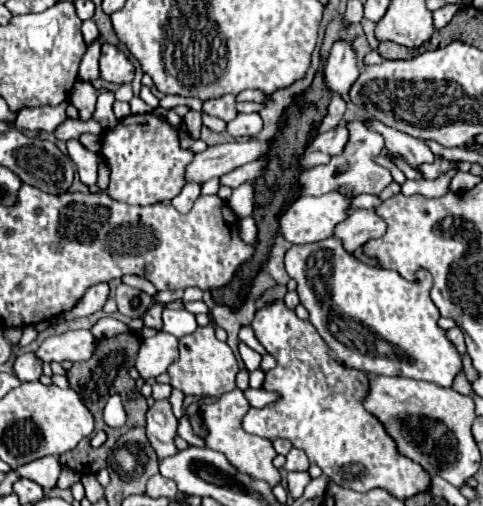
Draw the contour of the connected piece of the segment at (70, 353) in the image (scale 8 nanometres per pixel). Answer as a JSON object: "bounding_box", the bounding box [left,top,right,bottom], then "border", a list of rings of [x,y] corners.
{"bounding_box":[34,329,96,363],"border":[[[82,329],[82,331],[68,331],[64,335],[48,337],[38,345],[34,353],[44,363],[50,363],[50,361],[62,363],[64,359],[86,361],[92,357],[94,349],[96,349],[96,339],[92,337],[90,331]]]}

